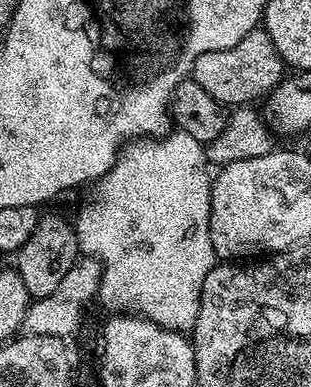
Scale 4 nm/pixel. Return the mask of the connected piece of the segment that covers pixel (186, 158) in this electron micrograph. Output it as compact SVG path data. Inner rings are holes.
M175 128L163 135L162 138L141 138L131 140L124 145L115 159L113 168L105 172L94 183L95 191L91 199L79 210L79 215L73 218L75 235L79 241L79 249L86 257L96 259L103 271L101 284L99 285L98 301L104 302L111 312L138 312L142 317L148 318L158 326L164 326L166 330L178 330L187 332L194 327L195 317L199 311L201 290L205 288L205 276L217 265L213 240L209 232L209 216L211 215L211 184L213 181L212 171L209 169L207 154L204 143L198 142L189 132Z

